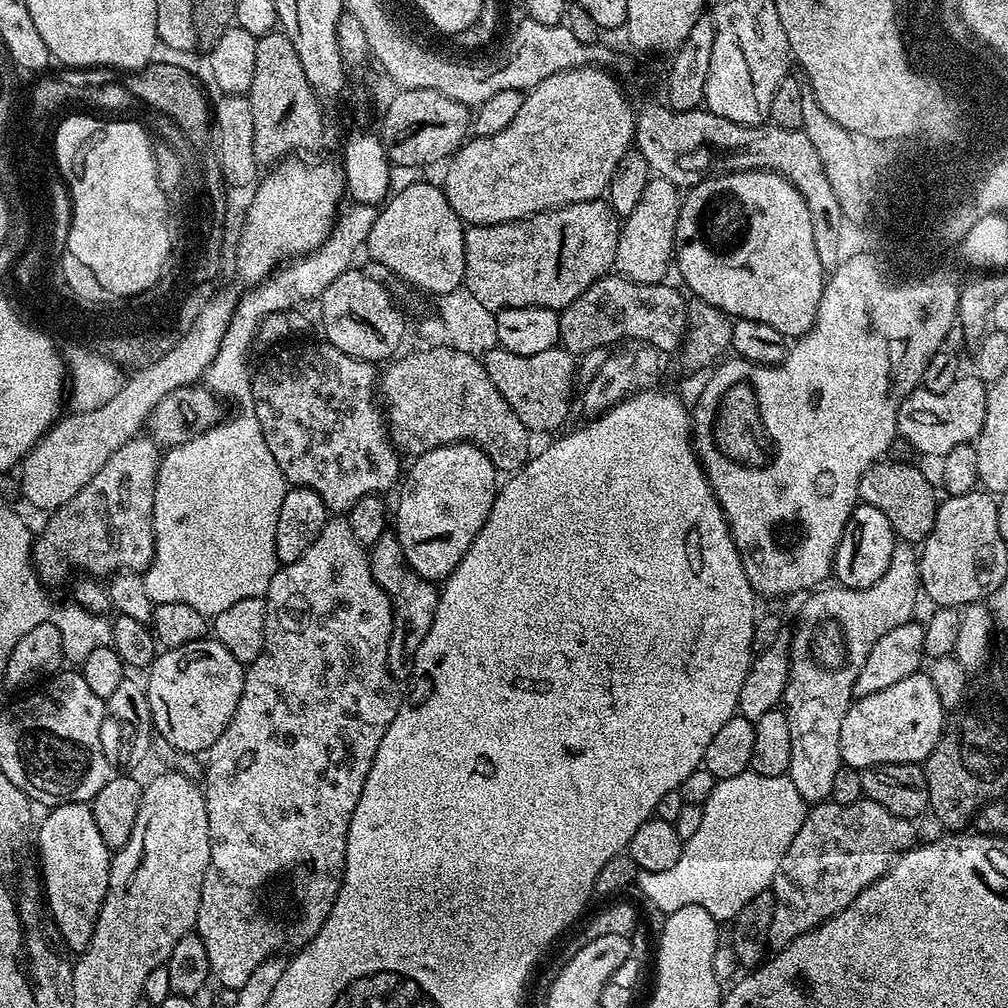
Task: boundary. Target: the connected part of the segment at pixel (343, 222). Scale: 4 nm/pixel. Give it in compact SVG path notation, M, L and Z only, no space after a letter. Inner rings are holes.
M352 202L349 205L348 212L346 208L339 213L335 228L332 229L327 242L321 248L289 263L275 275L275 278L263 281L259 287L250 290L252 292L239 299L236 313L232 315L232 321L224 335L219 354L208 368L206 384L217 396L221 398L229 396L232 400L244 400L244 402L251 401L253 373L250 368L248 372L248 351L252 348L252 340L254 344L257 339L258 329L263 320L275 312L289 311L293 306L299 305L296 303L303 296L319 298L324 288L330 286L334 278L338 278L338 274L349 271L355 265L352 263L355 262L356 255L365 251L370 226L374 226L377 209L371 204Z

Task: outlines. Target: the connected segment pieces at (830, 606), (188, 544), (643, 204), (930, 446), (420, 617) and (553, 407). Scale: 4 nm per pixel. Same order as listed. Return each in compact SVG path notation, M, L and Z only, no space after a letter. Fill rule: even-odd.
M908 542L897 543L886 574L882 574L882 578L878 578L874 586L828 587L821 587L803 597L805 600L800 608L800 621L796 624L796 633L791 633L790 636L788 685L784 687L782 701L783 711L788 713L790 722L790 766L786 775L794 782L794 786L798 786L798 794L802 794L804 801L812 806L831 797L834 774L838 774L842 766L840 759L842 718L846 718L848 708L854 702L852 690L858 678L858 670L862 670L862 662L866 662L866 654L874 650L874 642L878 642L882 634L894 630L894 626L902 626L913 619L912 611L916 608L916 595L921 595L922 592L917 549Z
M251 411L236 416L233 420L225 419L214 425L202 435L190 442L169 447L163 455L156 478L154 490L154 506L152 507L152 529L156 535L156 552L152 555L152 565L146 570L148 597L153 605L166 602L186 602L186 606L194 606L203 616L213 617L222 614L234 602L242 602L242 598L263 597L267 593L273 574L276 573L276 531L278 530L278 510L282 510L282 498L286 491L286 481L282 470L278 470L278 462L274 462L274 454L270 454L270 446L266 446L266 438L260 429L258 418Z
M659 178L649 179L646 190L642 190L638 206L634 206L634 210L623 217L620 226L614 265L619 275L636 284L659 284L667 277L664 275L668 272L668 264L670 268L674 260L681 199L681 189L674 182Z
M962 374L955 380L954 385L942 392L928 391L922 386L917 387L900 403L897 431L915 451L942 458L946 453L960 444L973 443L982 430L986 416L987 384L975 374Z
M395 531L384 532L382 538L378 538L378 542L370 546L370 559L374 578L392 599L392 637L388 647L388 668L397 681L404 682L411 677L418 646L422 646L426 634L430 634L430 626L434 622L434 614L440 601L440 588L433 581L418 575L406 562Z
M557 346L550 350L542 350L542 354L530 354L529 356L515 356L502 347L495 347L483 353L484 368L490 374L490 382L498 386L498 394L506 398L510 410L518 414L518 418L528 427L529 433L552 432L568 416L568 407L572 404L572 387L578 384L577 357L567 352L563 346Z

